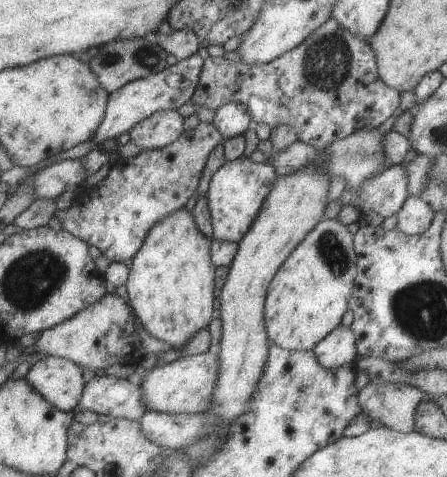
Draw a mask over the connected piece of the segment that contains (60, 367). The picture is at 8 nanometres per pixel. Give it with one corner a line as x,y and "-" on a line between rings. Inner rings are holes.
56,356
39,359
25,378
58,411
71,413
76,410
85,385
77,364

